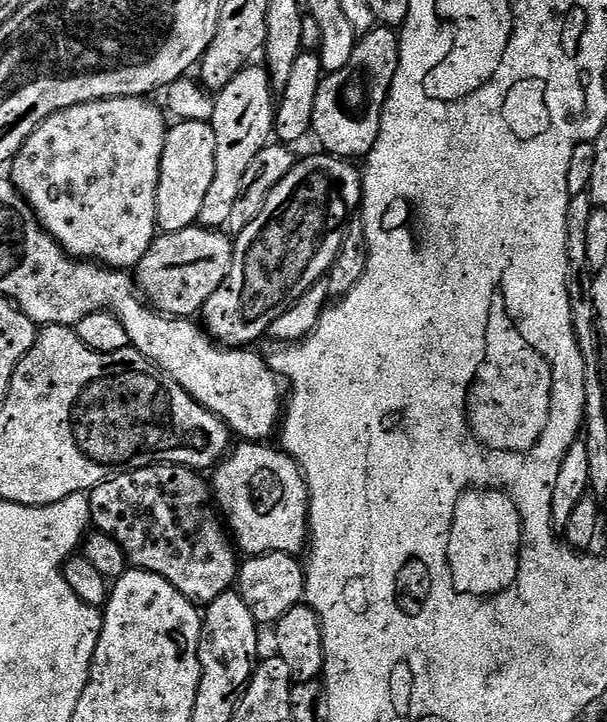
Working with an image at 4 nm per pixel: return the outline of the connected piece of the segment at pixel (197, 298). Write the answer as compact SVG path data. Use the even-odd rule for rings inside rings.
M203 226L157 235L134 269L141 297L165 316L192 318L203 313L210 294L214 294L226 274L230 274L233 243L227 231Z

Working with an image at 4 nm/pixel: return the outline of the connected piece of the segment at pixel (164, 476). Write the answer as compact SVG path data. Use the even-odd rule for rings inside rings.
M153 464L151 468L111 476L87 493L87 497L92 524L99 531L110 534L110 538L114 538L114 542L126 550L126 558L132 568L144 568L147 572L166 578L166 582L173 584L186 599L207 606L235 585L238 552L214 507L213 489L209 481L200 476L203 475L199 471L181 468L179 464Z

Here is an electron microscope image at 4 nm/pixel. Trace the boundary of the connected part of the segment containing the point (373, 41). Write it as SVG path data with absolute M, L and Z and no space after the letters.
M377 26L363 33L354 46L354 54L350 54L350 62L342 66L342 70L329 72L318 86L318 98L314 98L314 118L311 135L321 144L323 151L329 156L341 158L366 158L378 142L380 123L384 113L384 103L388 97L390 86L394 82L394 74L400 61L400 37L387 26Z

